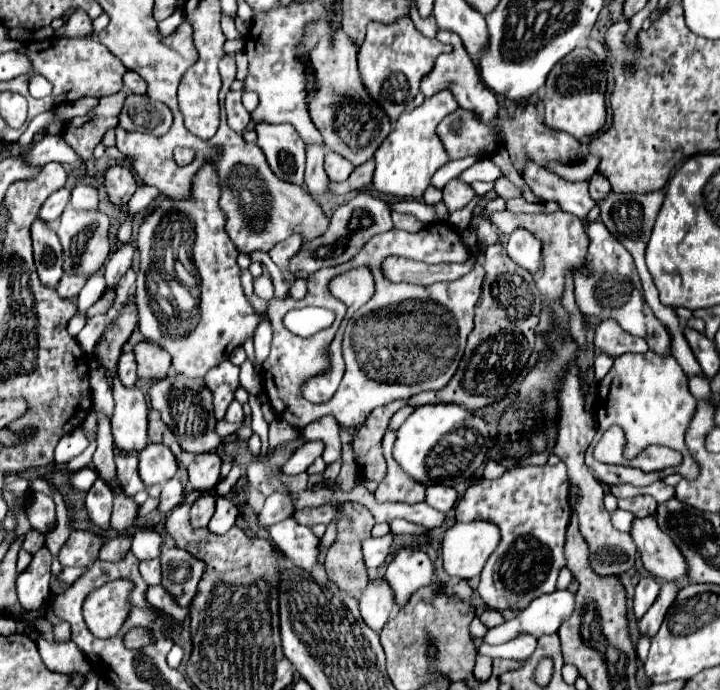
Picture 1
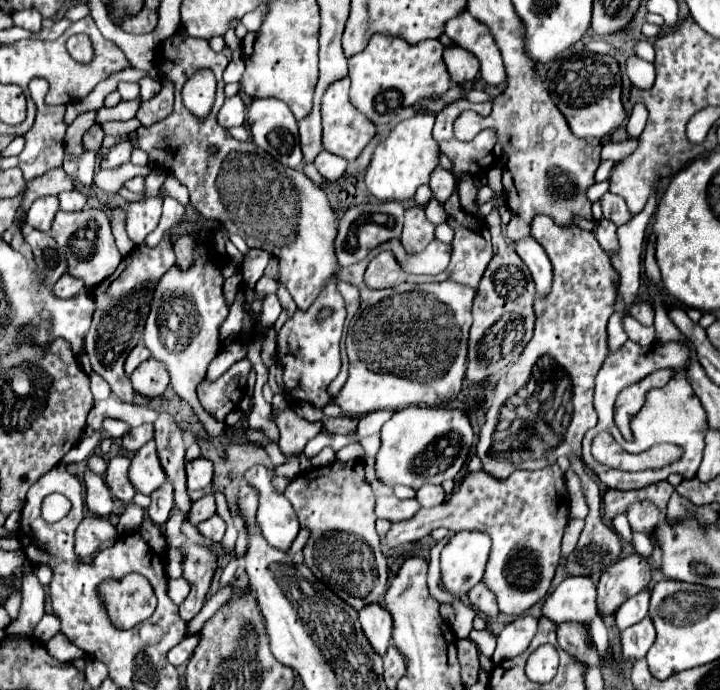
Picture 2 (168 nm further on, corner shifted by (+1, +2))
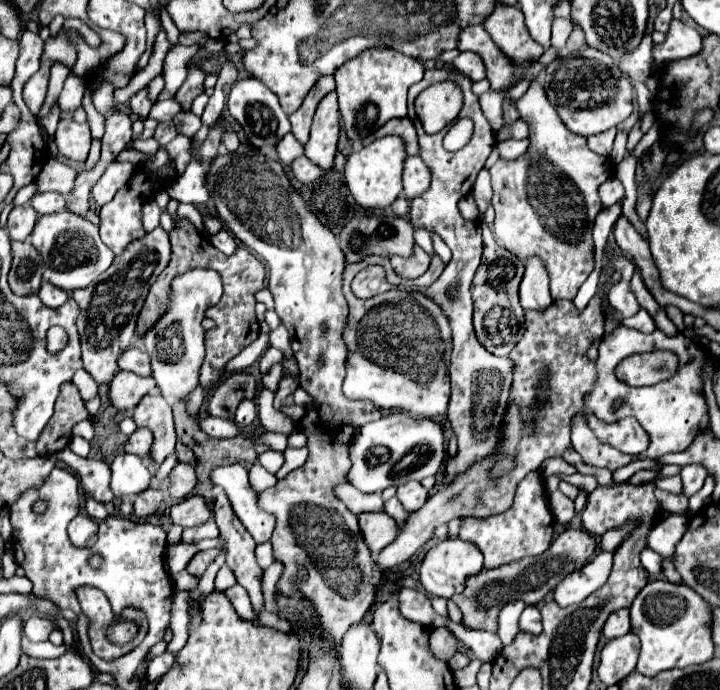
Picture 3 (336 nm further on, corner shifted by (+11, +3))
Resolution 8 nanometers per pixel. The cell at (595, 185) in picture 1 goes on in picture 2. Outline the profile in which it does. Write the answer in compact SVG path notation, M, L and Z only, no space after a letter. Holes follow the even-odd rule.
M607 191L599 201L601 201L601 207L603 207L603 217L613 221L615 225L623 225L631 219L631 213L629 213L623 197L613 195L613 193Z

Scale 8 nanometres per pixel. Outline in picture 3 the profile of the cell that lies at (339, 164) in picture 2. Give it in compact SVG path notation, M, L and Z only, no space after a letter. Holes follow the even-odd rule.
M305 156L295 158L289 168L291 168L291 174L293 174L301 184L309 184L309 182L313 182L313 180L317 180L317 178L321 178L321 176L325 174L325 170L317 168L315 164L311 164Z

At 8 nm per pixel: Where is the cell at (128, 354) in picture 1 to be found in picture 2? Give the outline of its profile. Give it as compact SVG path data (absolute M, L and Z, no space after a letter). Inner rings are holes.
M137 345L137 347L129 353L129 357L127 357L127 361L125 361L125 373L131 375L133 369L135 369L141 361L145 361L145 359L149 359L149 357L151 357L149 349L147 349L145 345Z

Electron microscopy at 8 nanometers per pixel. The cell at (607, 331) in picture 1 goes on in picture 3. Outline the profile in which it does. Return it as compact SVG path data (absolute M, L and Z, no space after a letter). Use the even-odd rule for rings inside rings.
M641 308L635 316L631 316L631 318L625 318L623 320L623 326L629 326L629 328L637 328L639 332L645 332L645 334L649 334L649 332L653 332L653 328L655 328L655 322L653 322L653 318Z

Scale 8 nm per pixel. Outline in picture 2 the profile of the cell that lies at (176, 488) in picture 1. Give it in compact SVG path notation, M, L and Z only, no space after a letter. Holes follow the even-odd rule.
M169 481L163 483L155 493L151 493L151 499L153 501L151 501L147 513L153 523L163 525L173 511L173 485Z

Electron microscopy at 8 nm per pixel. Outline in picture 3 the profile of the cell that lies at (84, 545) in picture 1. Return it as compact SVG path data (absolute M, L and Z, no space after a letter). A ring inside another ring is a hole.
M79 514L77 518L71 520L71 524L69 524L69 540L75 546L85 548L95 538L97 538L97 522L93 518L89 518L87 514Z

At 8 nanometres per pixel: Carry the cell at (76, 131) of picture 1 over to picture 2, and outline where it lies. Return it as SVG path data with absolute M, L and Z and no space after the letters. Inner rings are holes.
M121 81L121 83L119 83L119 93L121 93L121 99L123 99L123 101L133 101L133 99L139 97L139 83Z

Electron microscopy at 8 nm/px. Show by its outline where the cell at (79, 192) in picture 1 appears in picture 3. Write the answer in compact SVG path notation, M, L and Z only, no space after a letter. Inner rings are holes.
M41 192L31 198L31 206L39 216L55 214L55 212L65 210L65 198L57 192Z

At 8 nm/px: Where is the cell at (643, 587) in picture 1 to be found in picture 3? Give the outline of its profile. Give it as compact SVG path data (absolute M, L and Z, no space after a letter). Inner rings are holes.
M621 608L613 616L609 616L609 620L605 622L603 636L607 640L613 640L613 638L619 638L619 636L625 636L629 630L631 630L631 626L629 626L629 610Z

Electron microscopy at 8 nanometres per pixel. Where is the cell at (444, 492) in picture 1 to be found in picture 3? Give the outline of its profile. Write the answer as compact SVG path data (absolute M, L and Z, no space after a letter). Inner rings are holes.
M407 482L407 484L397 486L397 498L407 512L419 510L425 504L427 496L429 496L429 492L419 482Z

